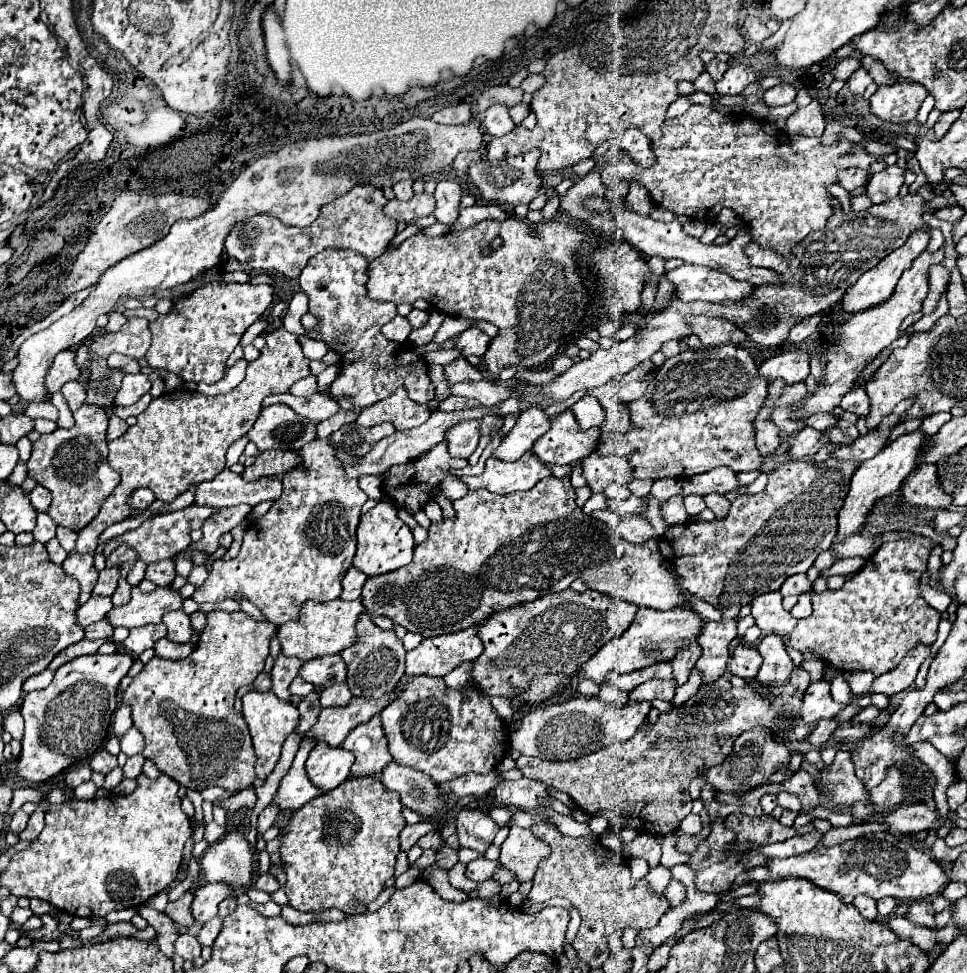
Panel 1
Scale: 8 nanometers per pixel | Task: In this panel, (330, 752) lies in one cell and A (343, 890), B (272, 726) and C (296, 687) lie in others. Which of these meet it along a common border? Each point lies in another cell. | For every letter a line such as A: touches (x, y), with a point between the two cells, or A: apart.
A: touches (337, 786)
B: apart
C: apart

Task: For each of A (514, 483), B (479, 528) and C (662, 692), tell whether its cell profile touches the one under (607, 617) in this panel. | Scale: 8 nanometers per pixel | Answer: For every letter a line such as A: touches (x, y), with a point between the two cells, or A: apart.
A: apart
B: touches (523, 602)
C: apart

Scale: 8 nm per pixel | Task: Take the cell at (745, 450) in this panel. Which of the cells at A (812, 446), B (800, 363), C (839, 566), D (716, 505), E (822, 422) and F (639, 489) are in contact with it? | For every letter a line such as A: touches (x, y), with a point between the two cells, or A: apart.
A: apart
B: touches (760, 374)
C: apart
D: apart
E: apart
F: touches (643, 478)

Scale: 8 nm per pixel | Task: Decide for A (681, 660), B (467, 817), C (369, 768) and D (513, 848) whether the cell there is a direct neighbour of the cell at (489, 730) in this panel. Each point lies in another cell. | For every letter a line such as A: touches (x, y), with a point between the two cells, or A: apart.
A: apart
B: apart
C: touches (385, 737)
D: apart

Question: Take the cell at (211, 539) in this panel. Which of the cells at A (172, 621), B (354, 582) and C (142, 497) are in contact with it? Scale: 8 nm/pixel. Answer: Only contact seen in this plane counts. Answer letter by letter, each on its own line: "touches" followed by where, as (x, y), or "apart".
A: apart
B: apart
C: apart

